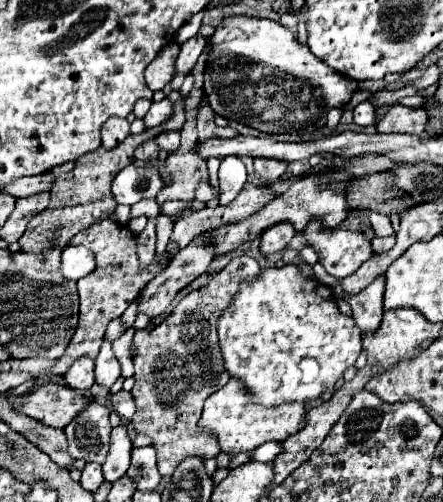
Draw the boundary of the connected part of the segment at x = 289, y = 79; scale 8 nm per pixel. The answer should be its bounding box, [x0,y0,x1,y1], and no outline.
[204,16,360,134]

